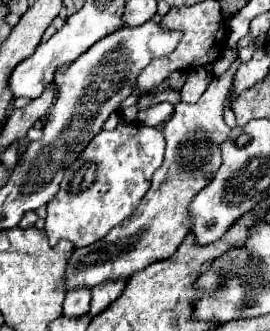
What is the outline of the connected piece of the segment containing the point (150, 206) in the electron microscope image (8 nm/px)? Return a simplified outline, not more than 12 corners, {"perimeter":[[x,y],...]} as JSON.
{"perimeter":[[239,58],[164,124],[166,156],[134,214],[76,248],[64,292],[170,258],[222,164]]}

